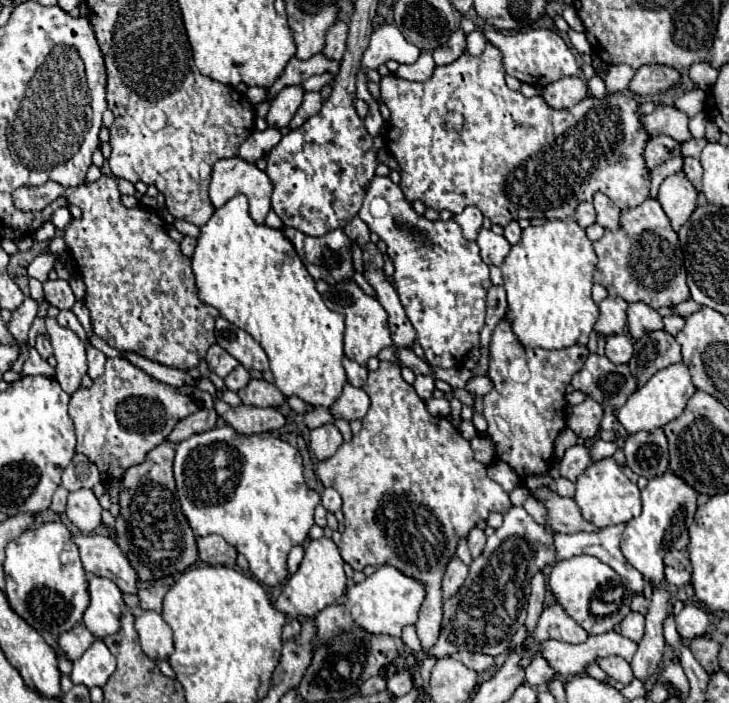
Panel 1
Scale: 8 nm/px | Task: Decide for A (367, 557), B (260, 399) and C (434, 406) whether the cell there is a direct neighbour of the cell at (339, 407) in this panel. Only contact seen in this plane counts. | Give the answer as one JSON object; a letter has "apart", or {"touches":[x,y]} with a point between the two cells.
{"A":{"touches":[369,402]},"B":"apart","C":"apart"}

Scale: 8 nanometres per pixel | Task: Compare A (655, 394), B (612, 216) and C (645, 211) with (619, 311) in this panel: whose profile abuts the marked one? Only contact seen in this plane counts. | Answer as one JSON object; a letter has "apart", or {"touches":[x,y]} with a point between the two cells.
{"A":"apart","B":"apart","C":{"touches":[620,298]}}

